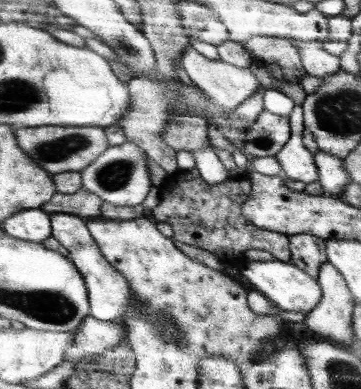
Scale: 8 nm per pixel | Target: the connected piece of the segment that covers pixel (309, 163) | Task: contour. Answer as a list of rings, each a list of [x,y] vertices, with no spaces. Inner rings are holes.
[[[296,106],[293,110],[289,124],[290,139],[274,158],[280,162],[285,179],[298,180],[309,184],[317,182],[320,176],[318,175],[314,154],[305,148],[302,141],[303,130],[305,130],[302,112],[301,106]]]

